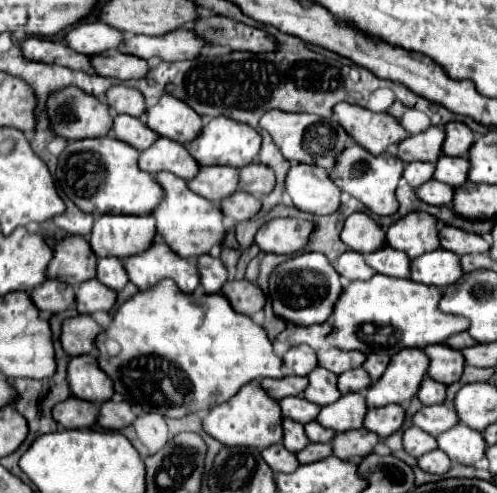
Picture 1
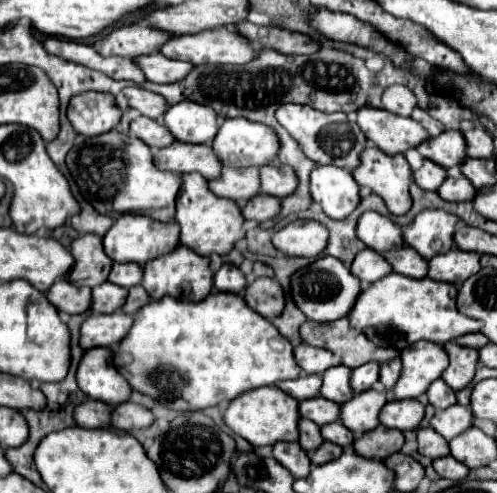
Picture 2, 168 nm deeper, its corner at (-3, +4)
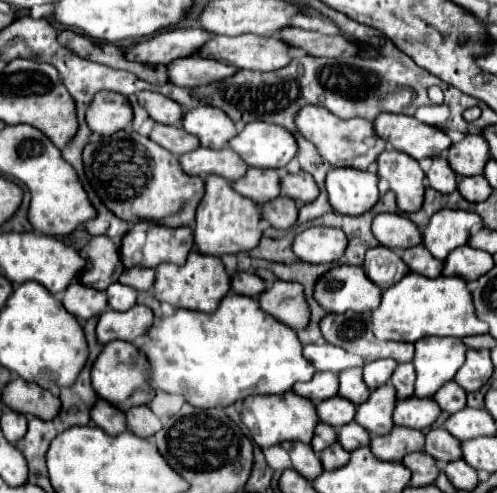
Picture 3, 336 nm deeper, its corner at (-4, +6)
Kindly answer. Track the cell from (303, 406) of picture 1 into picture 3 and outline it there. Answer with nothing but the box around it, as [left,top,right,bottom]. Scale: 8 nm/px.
[315,397,355,429]

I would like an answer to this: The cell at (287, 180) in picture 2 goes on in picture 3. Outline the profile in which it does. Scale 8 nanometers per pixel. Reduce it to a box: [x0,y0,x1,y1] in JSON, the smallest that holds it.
[281,171,319,203]

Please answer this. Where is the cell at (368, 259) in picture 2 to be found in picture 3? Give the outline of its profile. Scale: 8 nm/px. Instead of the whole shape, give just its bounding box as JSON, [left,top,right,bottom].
[363,245,407,289]

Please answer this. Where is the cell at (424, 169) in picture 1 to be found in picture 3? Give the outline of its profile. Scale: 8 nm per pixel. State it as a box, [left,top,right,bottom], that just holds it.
[425,155,457,193]

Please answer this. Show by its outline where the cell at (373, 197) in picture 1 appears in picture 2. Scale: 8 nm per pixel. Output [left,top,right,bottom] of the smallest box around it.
[352,147,412,215]

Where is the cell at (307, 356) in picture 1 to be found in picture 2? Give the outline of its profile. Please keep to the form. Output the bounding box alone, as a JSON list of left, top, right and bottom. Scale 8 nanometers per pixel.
[294,343,342,373]

